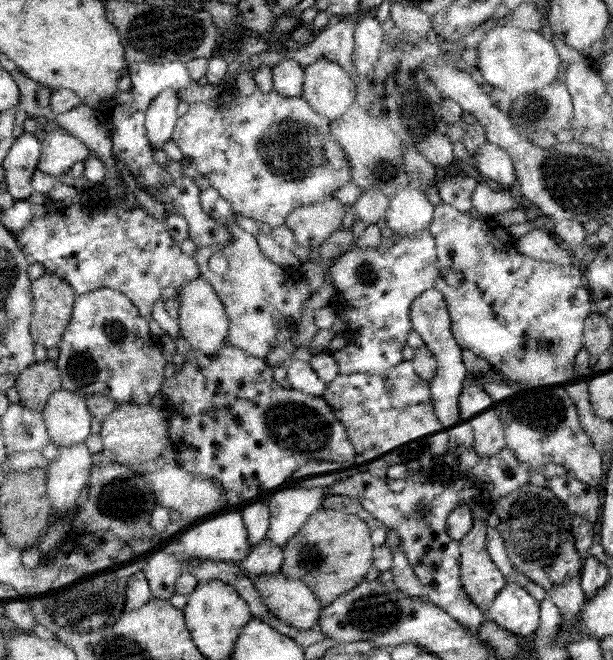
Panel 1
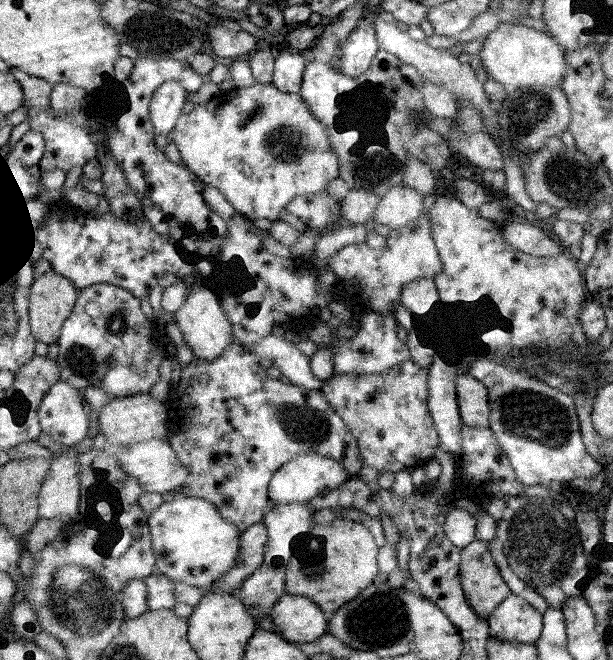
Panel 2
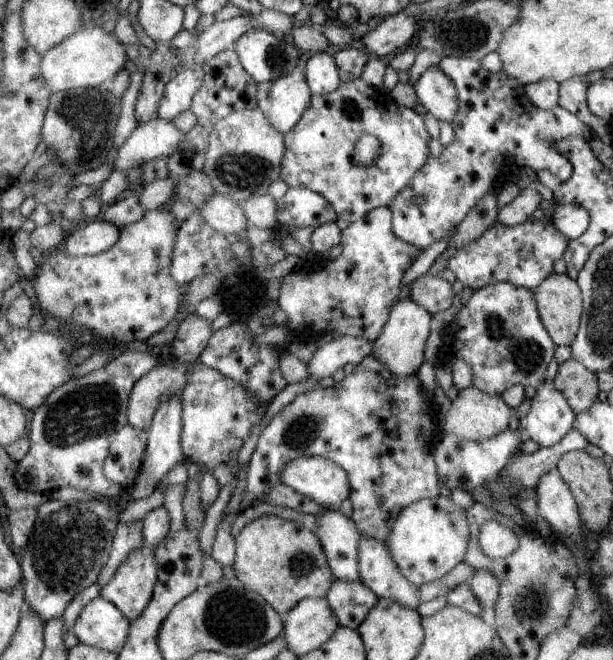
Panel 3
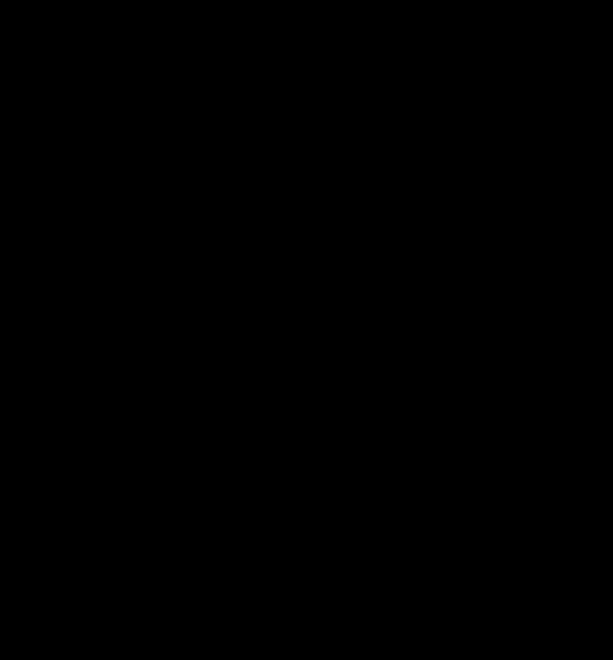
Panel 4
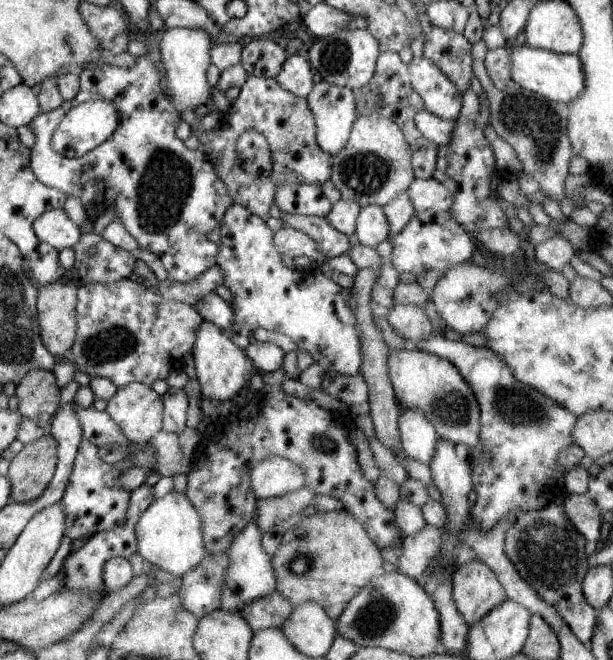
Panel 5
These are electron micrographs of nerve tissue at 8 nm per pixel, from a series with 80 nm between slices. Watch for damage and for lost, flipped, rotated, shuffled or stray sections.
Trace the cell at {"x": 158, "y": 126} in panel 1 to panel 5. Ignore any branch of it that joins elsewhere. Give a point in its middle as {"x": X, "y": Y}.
{"x": 185, "y": 53}

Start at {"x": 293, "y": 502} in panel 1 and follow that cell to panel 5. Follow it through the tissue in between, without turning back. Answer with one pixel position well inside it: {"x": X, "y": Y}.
{"x": 251, "y": 576}

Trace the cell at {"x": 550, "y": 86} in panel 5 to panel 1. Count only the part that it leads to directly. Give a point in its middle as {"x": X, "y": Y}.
{"x": 519, "y": 62}

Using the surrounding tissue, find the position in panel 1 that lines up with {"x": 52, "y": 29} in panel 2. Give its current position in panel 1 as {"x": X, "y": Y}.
{"x": 53, "y": 32}

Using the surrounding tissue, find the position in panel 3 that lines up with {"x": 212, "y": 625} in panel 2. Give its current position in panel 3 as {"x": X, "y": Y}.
{"x": 400, "y": 625}

